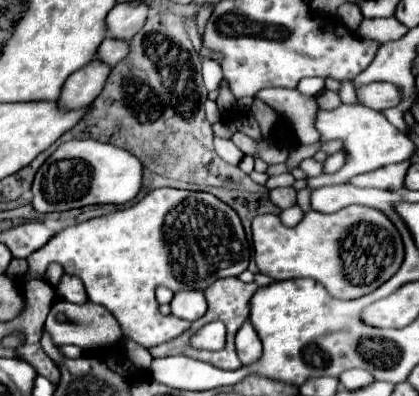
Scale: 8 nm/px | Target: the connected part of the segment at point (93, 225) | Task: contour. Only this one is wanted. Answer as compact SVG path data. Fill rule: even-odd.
M157 188L129 208L115 210L99 218L91 218L87 222L57 232L43 248L39 248L33 256L27 258L29 270L25 278L43 278L47 264L59 262L67 274L73 274L83 280L91 302L105 306L117 318L123 336L135 340L143 348L151 348L179 336L191 326L186 320L175 316L163 316L159 312L159 304L155 300L157 286L167 286L173 292L205 290L211 282L219 278L239 276L243 270L247 270L249 256L251 248L241 218L229 204L221 202L217 196L209 192Z

